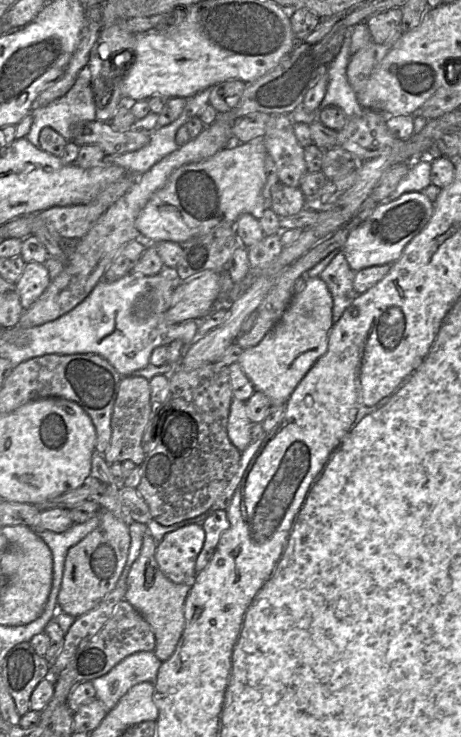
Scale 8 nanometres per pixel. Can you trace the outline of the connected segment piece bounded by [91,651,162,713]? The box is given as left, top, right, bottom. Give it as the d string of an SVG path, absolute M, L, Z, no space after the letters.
M153 651L127 656L106 675L91 681L96 698L104 704L108 713L133 686L142 682L155 684L161 664Z

